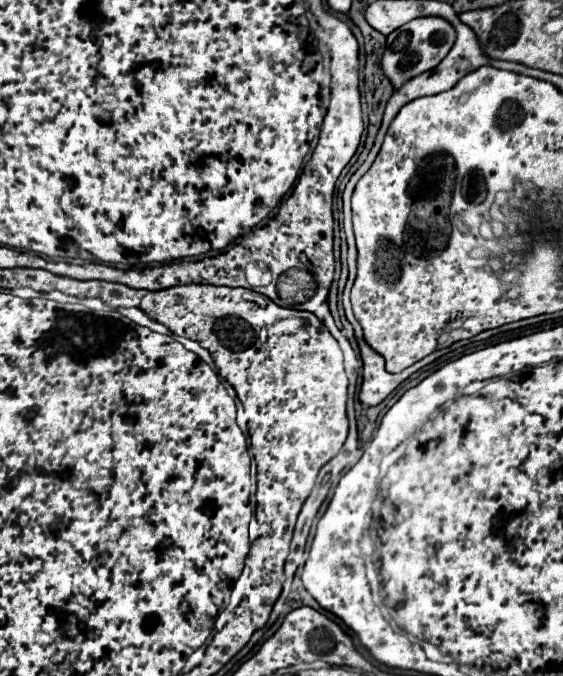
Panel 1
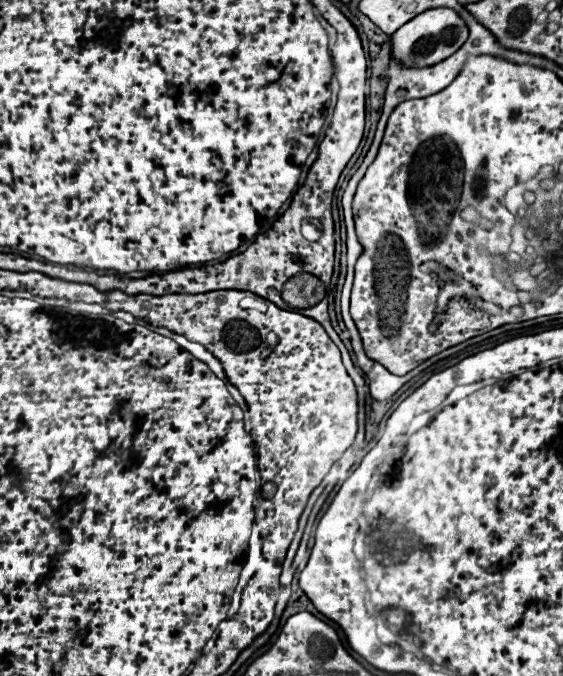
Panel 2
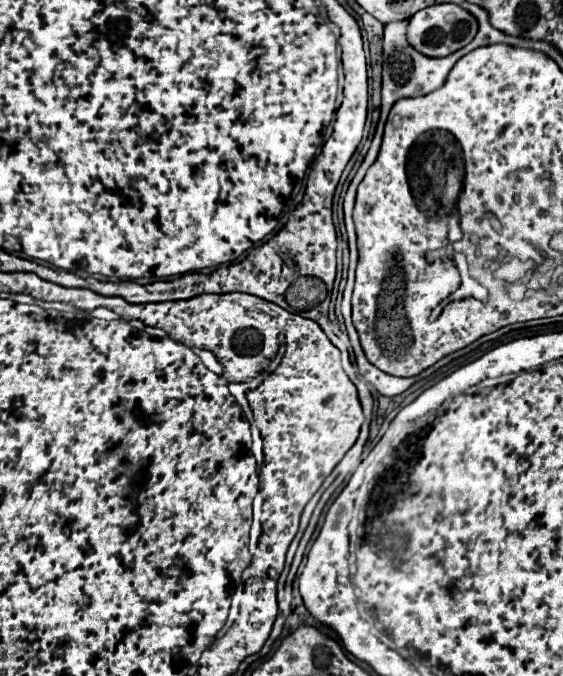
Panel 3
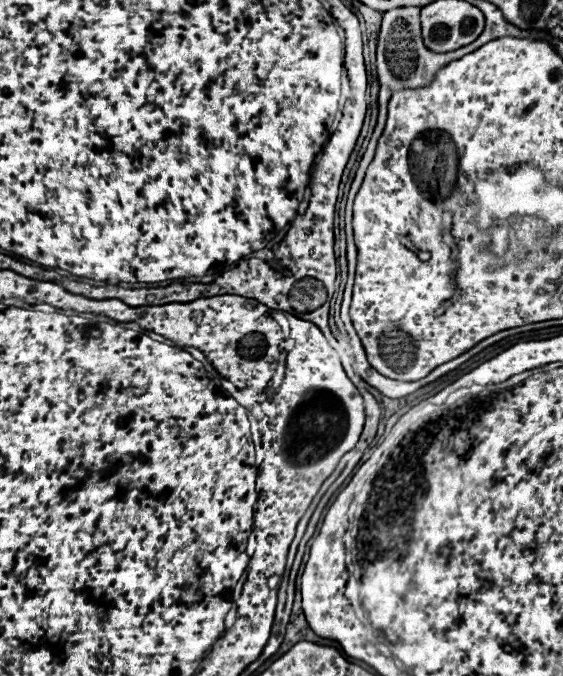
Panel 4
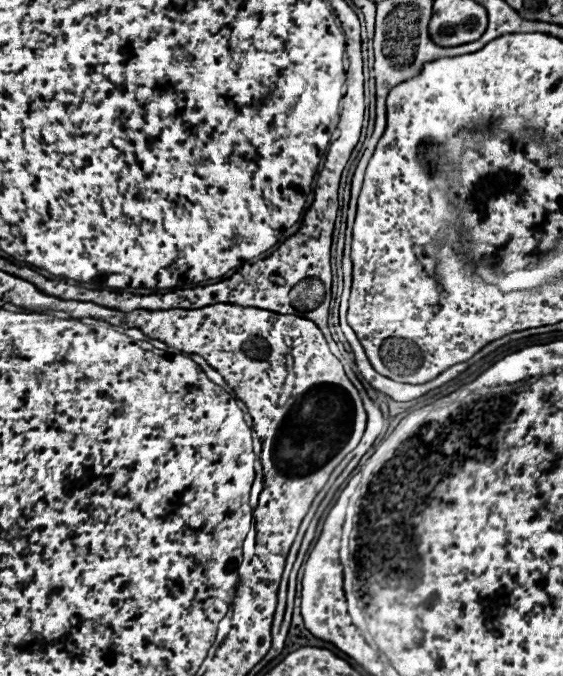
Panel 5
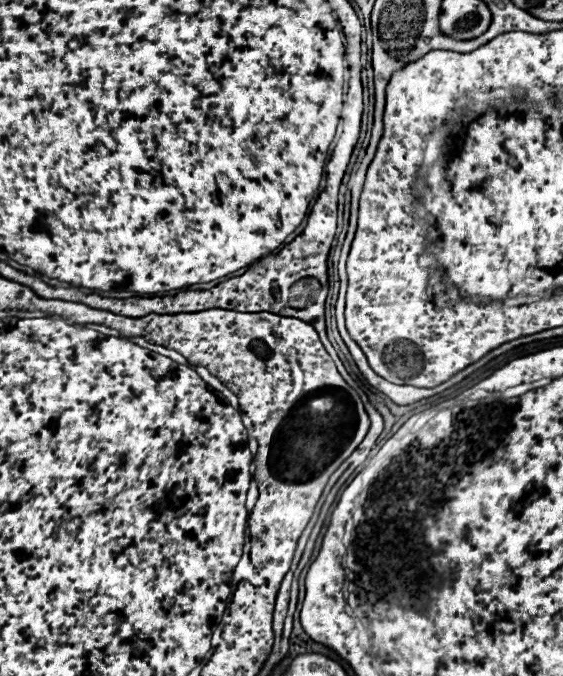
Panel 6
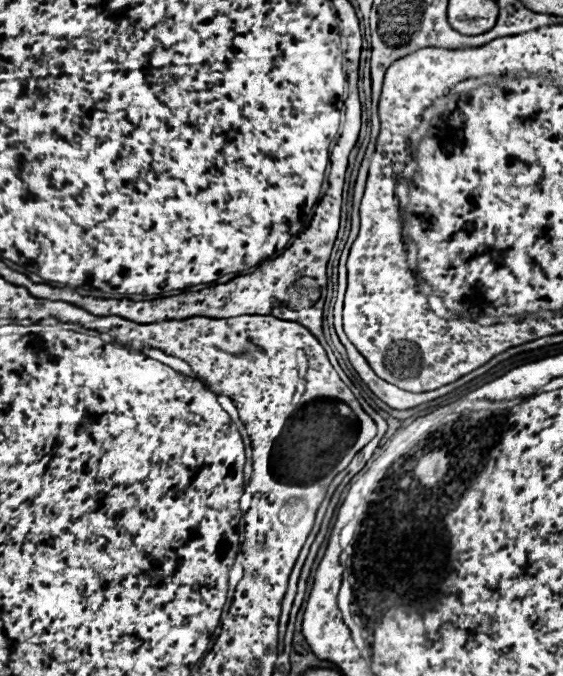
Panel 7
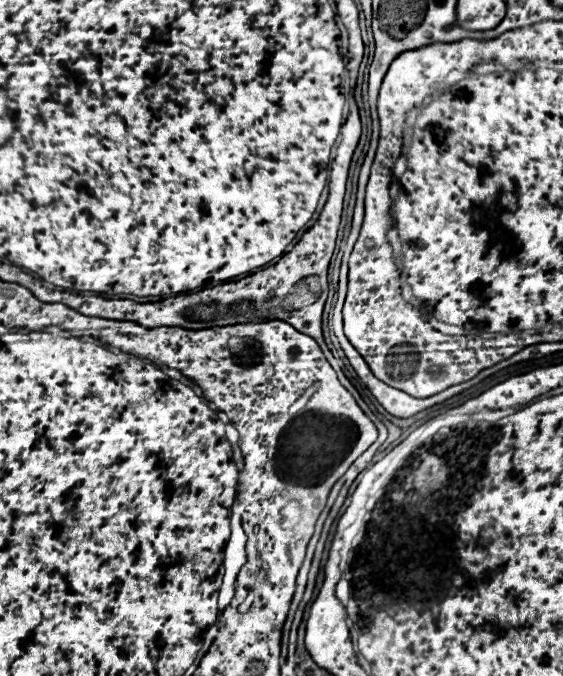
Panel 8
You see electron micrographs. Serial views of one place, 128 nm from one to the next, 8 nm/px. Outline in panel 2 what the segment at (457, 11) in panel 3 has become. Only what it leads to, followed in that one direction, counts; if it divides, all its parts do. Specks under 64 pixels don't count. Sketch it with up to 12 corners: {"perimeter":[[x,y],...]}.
{"perimeter":[[452,8],[420,12],[392,34],[394,56],[422,68],[446,60],[468,26]]}

